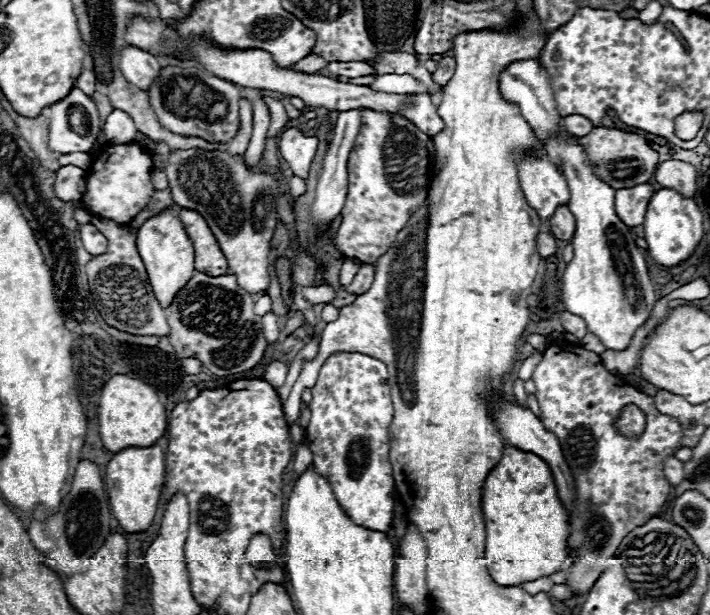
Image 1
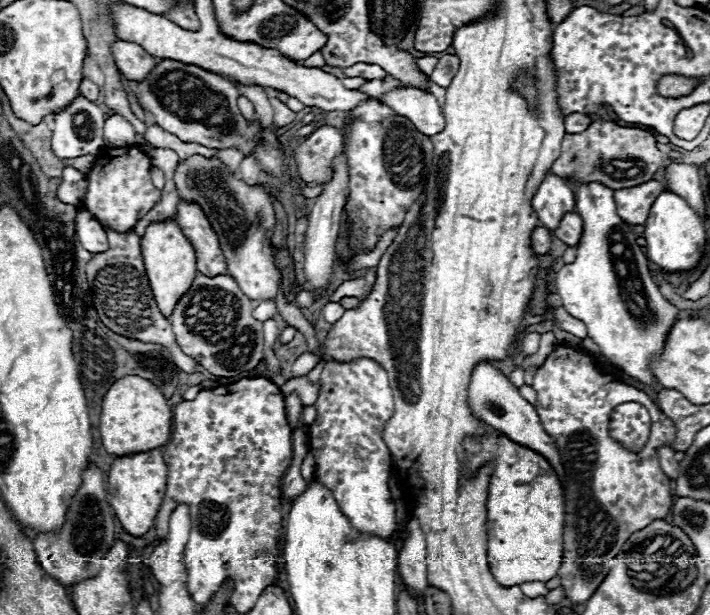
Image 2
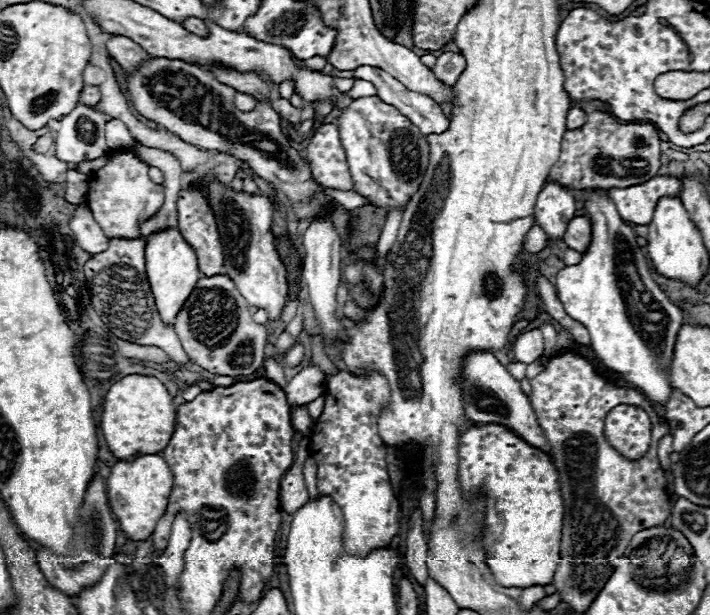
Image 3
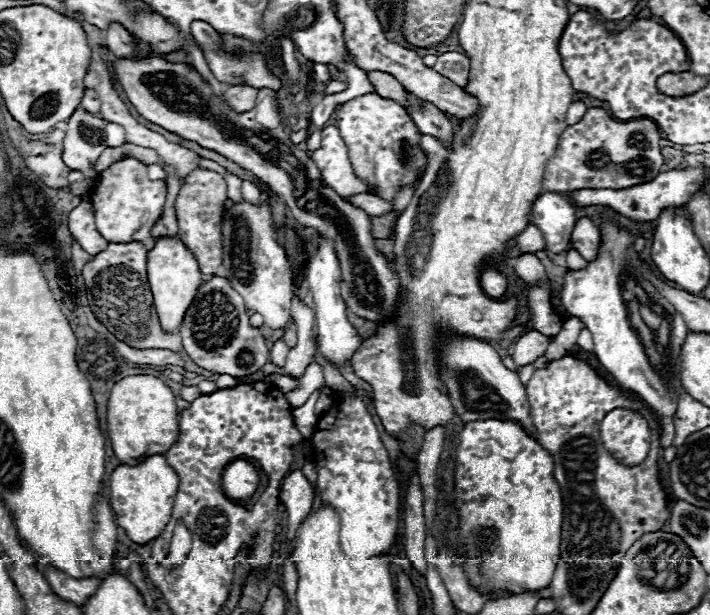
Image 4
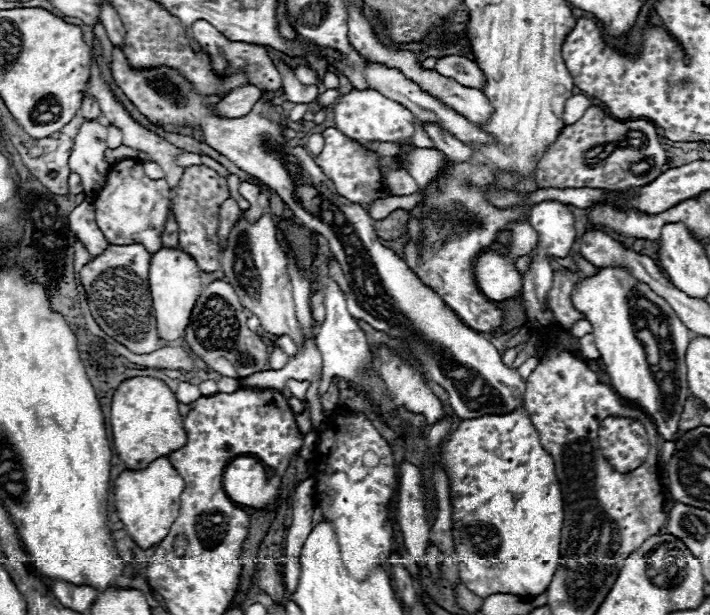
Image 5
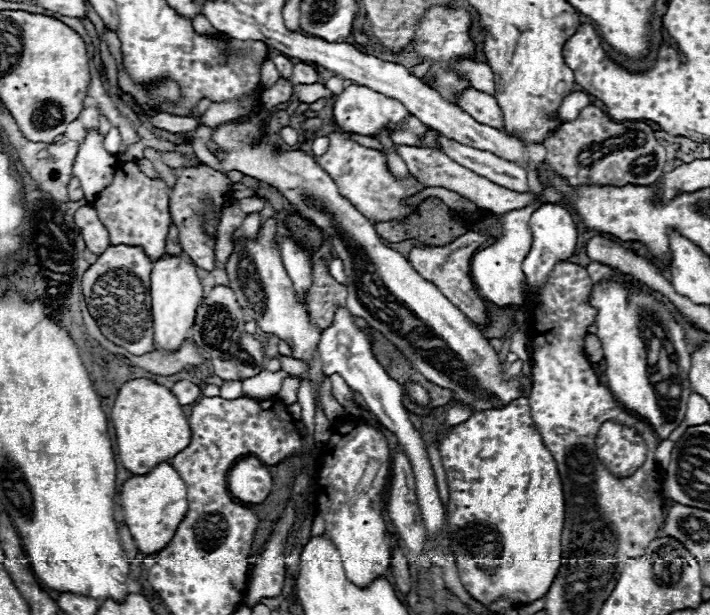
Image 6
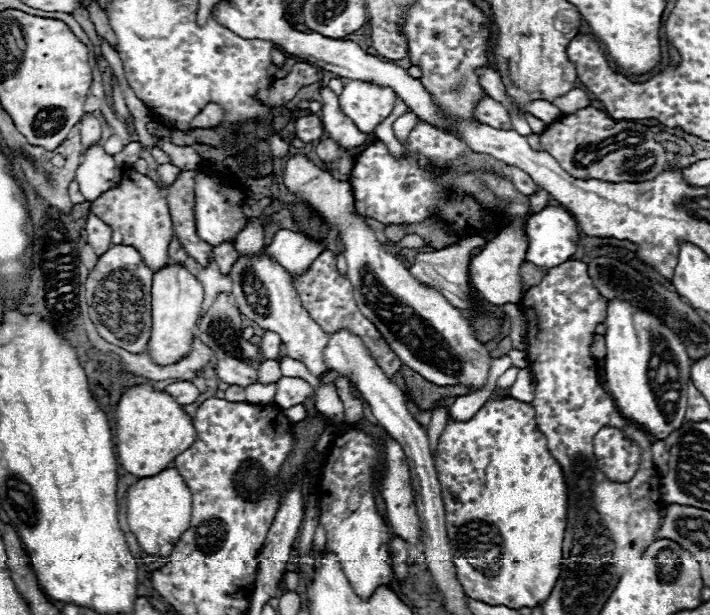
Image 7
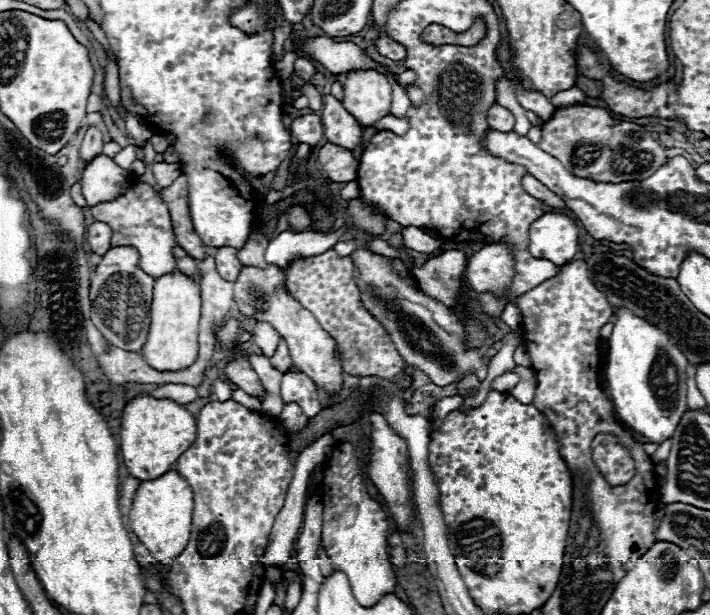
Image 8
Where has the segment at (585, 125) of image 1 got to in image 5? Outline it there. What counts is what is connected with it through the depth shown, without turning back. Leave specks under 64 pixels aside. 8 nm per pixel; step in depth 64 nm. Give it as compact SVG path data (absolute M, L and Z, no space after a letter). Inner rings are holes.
M582 94L572 96L572 98L566 102L566 106L564 106L562 120L564 120L566 124L574 124L576 120L580 120L580 116L584 116L584 112L586 112L588 106L590 106L590 100L588 100L586 96L582 96Z

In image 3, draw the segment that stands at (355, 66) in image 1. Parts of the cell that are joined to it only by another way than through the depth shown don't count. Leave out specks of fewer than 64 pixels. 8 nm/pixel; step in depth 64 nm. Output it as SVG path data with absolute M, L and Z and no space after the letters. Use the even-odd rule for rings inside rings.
M360 66L352 70L354 78L368 80L376 86L378 96L386 102L392 104L400 114L408 116L418 130L428 136L428 134L442 134L448 128L448 118L442 112L440 104L434 102L430 96L412 92L404 88L396 78L392 78L388 72L372 66Z

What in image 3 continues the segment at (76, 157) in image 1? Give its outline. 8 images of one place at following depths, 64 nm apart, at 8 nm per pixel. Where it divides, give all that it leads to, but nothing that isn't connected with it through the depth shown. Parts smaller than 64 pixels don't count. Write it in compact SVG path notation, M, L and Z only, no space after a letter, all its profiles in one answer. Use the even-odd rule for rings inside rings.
M112 151L105 153L102 158L96 158L96 160L84 160L84 162L80 162L78 166L76 166L76 170L78 172L84 172L84 174L90 174L90 172L94 172L94 170L98 170L104 162L107 162L108 158L110 157Z

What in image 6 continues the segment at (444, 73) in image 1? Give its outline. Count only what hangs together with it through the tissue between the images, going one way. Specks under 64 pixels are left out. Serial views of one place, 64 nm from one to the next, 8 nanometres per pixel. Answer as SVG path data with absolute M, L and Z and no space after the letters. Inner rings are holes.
M474 60L450 62L450 70L460 72L460 76L468 80L474 90L494 94L494 76L484 62L474 62Z

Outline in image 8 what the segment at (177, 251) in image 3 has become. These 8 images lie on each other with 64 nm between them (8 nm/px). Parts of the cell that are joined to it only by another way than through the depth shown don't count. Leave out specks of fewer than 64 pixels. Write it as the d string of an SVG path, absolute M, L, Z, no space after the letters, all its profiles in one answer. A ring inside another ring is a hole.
M176 270L156 278L152 296L152 324L148 340L140 354L156 370L180 370L190 366L198 356L198 324L200 324L200 286L184 272Z

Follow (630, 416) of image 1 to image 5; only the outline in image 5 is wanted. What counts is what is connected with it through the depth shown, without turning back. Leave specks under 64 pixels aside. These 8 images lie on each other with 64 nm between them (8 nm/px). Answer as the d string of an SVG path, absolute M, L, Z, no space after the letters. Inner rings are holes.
M608 416L598 430L600 450L620 472L638 468L648 456L648 434L638 420Z

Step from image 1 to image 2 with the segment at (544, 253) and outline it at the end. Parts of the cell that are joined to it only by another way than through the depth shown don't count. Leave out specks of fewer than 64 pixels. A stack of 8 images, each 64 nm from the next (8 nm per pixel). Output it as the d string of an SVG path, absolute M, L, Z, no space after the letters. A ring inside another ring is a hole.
M536 228L532 232L532 248L538 254L550 252L550 248L552 248L552 234L546 228Z

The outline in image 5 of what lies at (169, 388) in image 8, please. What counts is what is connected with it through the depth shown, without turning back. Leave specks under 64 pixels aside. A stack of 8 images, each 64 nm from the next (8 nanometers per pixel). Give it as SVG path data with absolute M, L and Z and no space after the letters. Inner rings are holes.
M180 382L178 390L176 390L174 394L176 394L176 398L178 398L180 402L184 402L184 404L190 404L190 402L194 402L194 400L198 400L198 398L202 396L200 390L198 390L198 386L188 384L188 382Z

